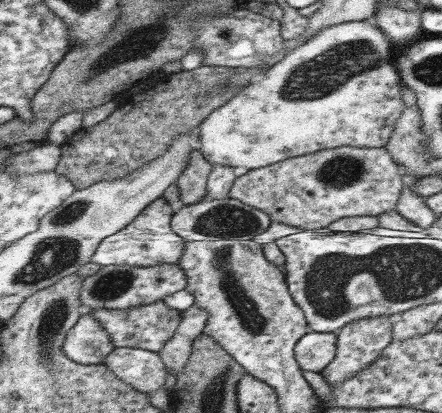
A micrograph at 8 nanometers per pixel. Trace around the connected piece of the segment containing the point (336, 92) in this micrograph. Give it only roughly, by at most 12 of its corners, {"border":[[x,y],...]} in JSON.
{"border":[[328,25],[199,125],[243,172],[384,147],[389,36]]}

